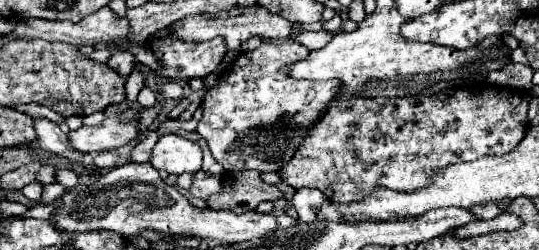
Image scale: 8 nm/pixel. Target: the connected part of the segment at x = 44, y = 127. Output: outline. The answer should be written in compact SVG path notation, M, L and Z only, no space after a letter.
M33 116L33 122L35 122L35 128L37 128L37 136L39 136L37 144L39 144L41 150L65 156L69 160L81 160L85 156L83 152L77 152L77 150L69 148L67 134L55 122L51 122L47 118L41 118L41 116Z

